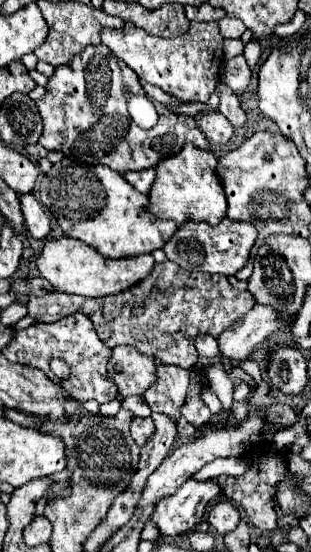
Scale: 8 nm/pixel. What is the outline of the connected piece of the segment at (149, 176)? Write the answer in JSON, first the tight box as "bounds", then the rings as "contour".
{"bounds":[125,170,155,194],"contour":[[[141,170],[139,174],[125,174],[125,178],[133,188],[137,188],[143,194],[149,194],[151,184],[155,180],[155,170]]]}

